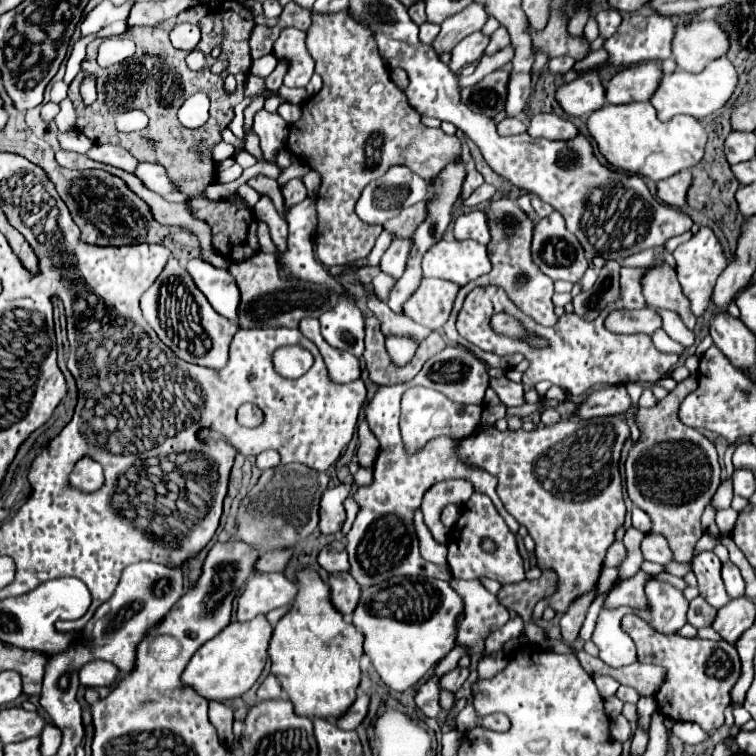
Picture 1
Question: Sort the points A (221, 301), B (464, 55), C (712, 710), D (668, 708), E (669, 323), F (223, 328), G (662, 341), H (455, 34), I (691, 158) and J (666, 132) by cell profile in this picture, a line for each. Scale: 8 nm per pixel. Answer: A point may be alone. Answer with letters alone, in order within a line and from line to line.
A
B
C D
E
F
G
H
I J

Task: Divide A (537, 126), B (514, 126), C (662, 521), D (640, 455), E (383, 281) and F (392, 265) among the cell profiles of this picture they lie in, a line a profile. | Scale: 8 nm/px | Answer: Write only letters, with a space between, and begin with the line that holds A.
A
B
C D
E
F

